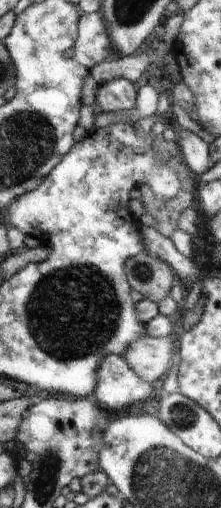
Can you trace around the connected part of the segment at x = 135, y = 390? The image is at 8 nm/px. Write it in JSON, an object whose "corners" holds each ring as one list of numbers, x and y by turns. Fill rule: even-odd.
{"corners":[[109,355,100,366,98,378,99,383,92,397,104,412,115,413,122,408,136,406,145,402,153,392,152,383,143,380,132,370,122,355]]}

